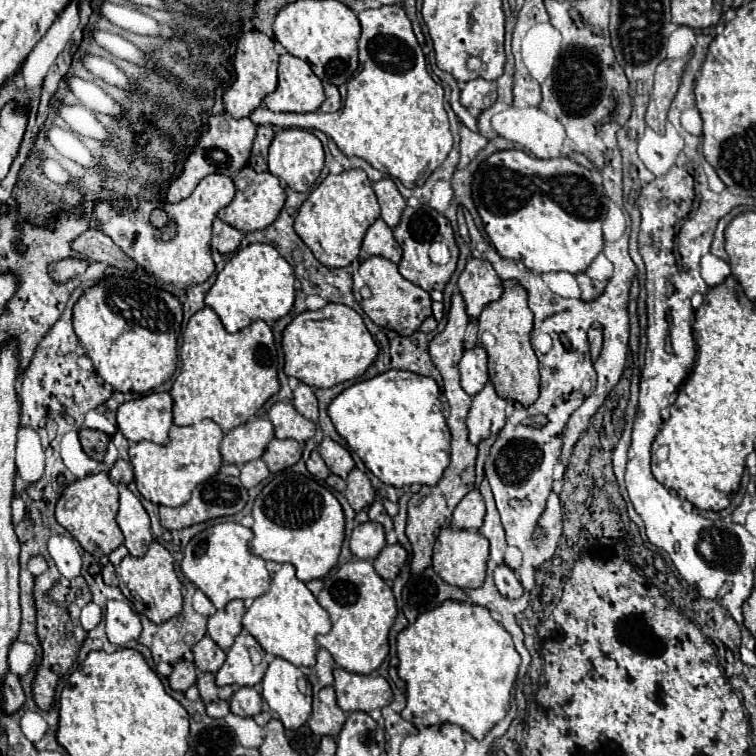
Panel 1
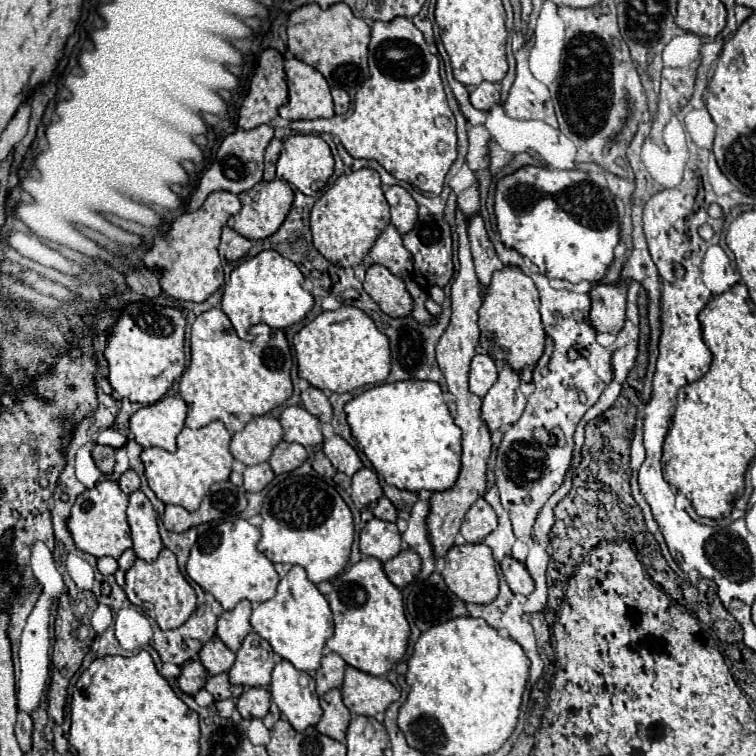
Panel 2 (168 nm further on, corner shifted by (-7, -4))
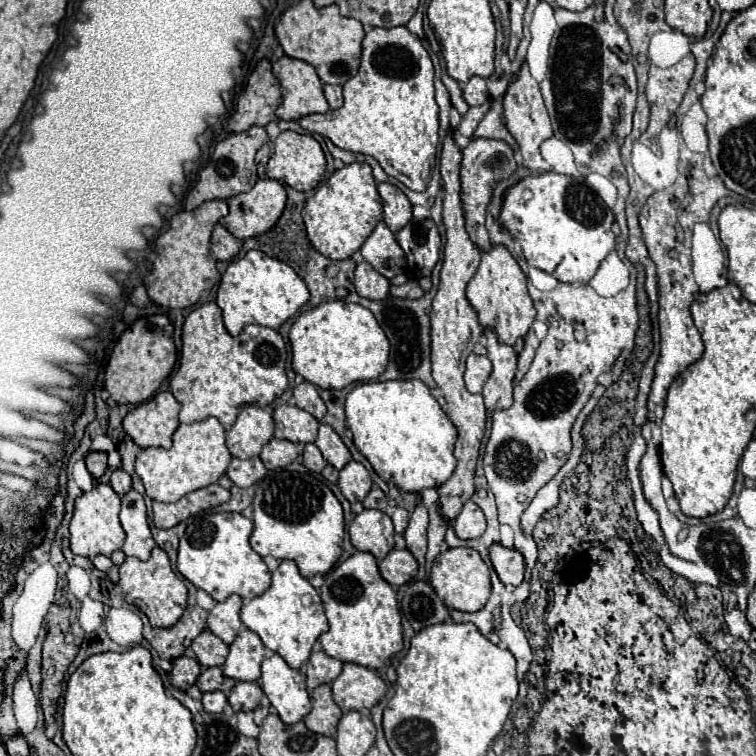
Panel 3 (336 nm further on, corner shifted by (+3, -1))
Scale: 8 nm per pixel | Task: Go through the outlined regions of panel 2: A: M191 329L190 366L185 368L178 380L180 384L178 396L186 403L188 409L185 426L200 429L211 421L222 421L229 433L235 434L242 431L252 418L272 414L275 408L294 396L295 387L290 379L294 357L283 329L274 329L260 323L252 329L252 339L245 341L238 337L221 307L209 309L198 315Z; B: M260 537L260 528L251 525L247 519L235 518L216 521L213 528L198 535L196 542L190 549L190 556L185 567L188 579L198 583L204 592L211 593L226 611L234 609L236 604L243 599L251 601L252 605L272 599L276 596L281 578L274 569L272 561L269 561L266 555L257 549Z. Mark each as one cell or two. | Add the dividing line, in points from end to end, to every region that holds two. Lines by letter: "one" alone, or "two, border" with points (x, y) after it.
A: one
B: one

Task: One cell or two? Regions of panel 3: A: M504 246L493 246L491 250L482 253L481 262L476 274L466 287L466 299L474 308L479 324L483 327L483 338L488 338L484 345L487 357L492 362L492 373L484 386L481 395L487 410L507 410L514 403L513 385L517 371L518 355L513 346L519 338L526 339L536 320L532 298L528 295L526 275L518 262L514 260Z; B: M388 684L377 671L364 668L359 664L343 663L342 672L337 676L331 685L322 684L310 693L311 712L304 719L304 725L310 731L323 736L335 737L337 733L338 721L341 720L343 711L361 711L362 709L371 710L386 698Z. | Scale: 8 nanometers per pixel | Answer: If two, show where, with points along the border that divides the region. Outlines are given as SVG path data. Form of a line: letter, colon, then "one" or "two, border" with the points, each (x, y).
A: two, border (483, 329), (490, 329), (500, 342), (508, 343), (512, 347)
B: two, border (331, 685), (333, 701), (343, 710)

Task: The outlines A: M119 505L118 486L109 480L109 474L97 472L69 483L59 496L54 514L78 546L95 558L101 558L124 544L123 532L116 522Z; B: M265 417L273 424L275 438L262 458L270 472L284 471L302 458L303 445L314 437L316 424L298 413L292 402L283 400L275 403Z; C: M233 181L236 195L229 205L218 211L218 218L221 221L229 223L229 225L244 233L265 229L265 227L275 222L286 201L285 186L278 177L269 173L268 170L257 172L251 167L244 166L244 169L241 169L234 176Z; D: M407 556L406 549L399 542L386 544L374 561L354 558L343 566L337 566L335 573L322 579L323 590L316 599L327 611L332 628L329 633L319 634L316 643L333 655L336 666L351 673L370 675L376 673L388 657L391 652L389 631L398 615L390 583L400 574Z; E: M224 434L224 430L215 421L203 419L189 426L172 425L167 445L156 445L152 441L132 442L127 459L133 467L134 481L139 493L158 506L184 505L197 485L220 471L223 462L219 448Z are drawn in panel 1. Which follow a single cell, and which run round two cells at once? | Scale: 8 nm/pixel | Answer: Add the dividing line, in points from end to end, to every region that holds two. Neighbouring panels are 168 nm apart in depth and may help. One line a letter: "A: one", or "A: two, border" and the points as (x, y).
A: one
B: two, border (275, 438), (292, 438), (302, 445)
C: one
D: two, border (372, 562), (374, 570), (389, 584)
E: one

